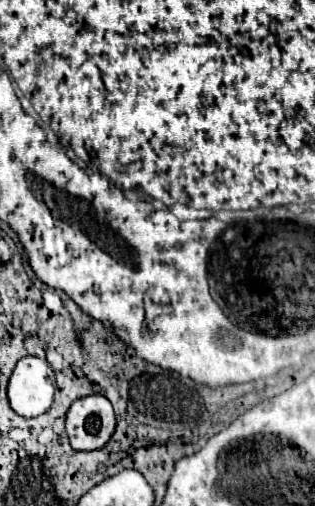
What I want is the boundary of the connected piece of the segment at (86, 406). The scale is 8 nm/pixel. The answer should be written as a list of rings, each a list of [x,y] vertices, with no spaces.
[[[93,394],[79,398],[67,412],[67,434],[75,450],[101,450],[115,432],[115,412],[111,402]]]

